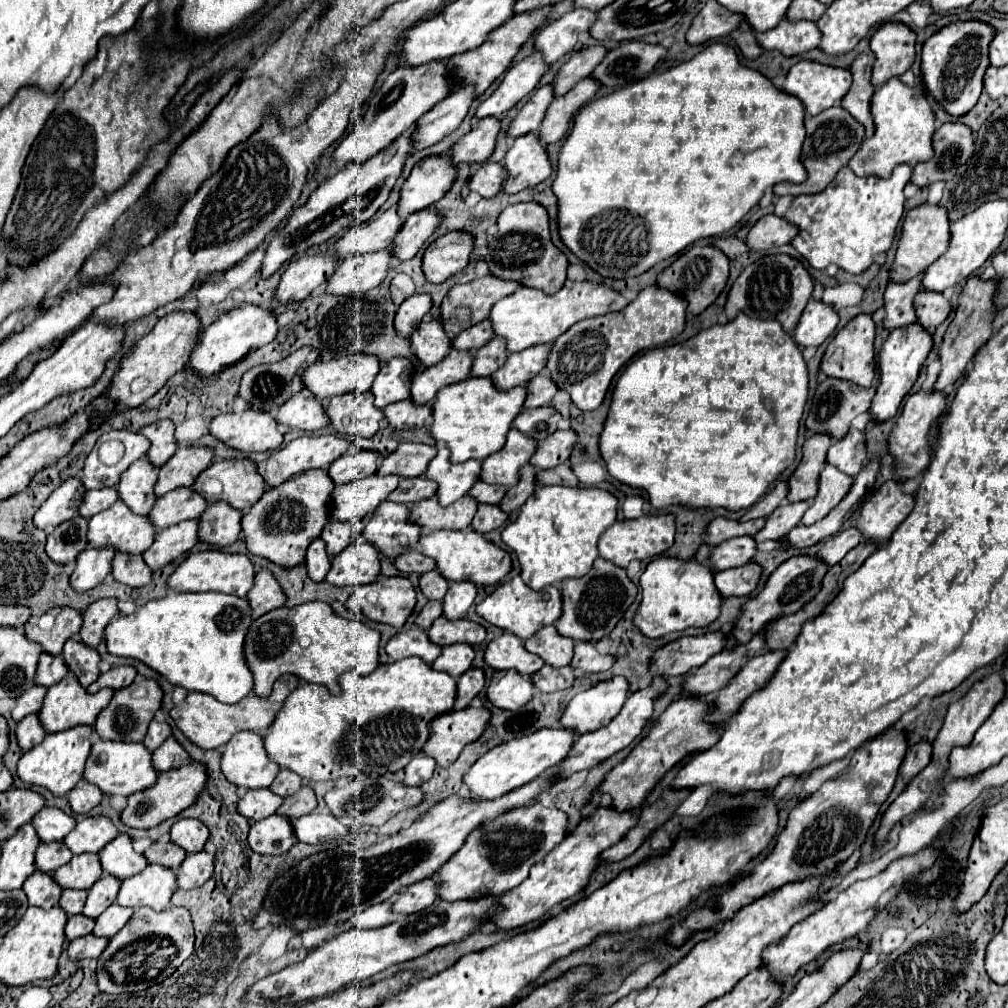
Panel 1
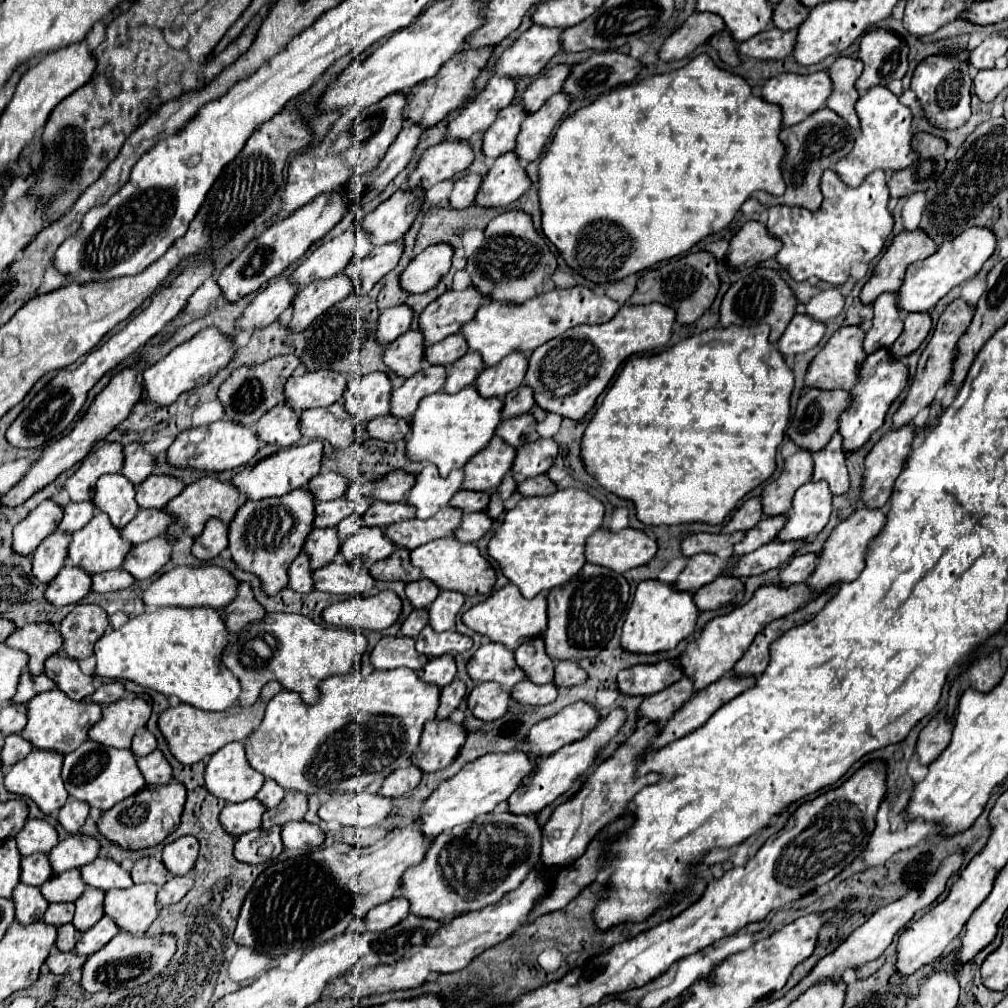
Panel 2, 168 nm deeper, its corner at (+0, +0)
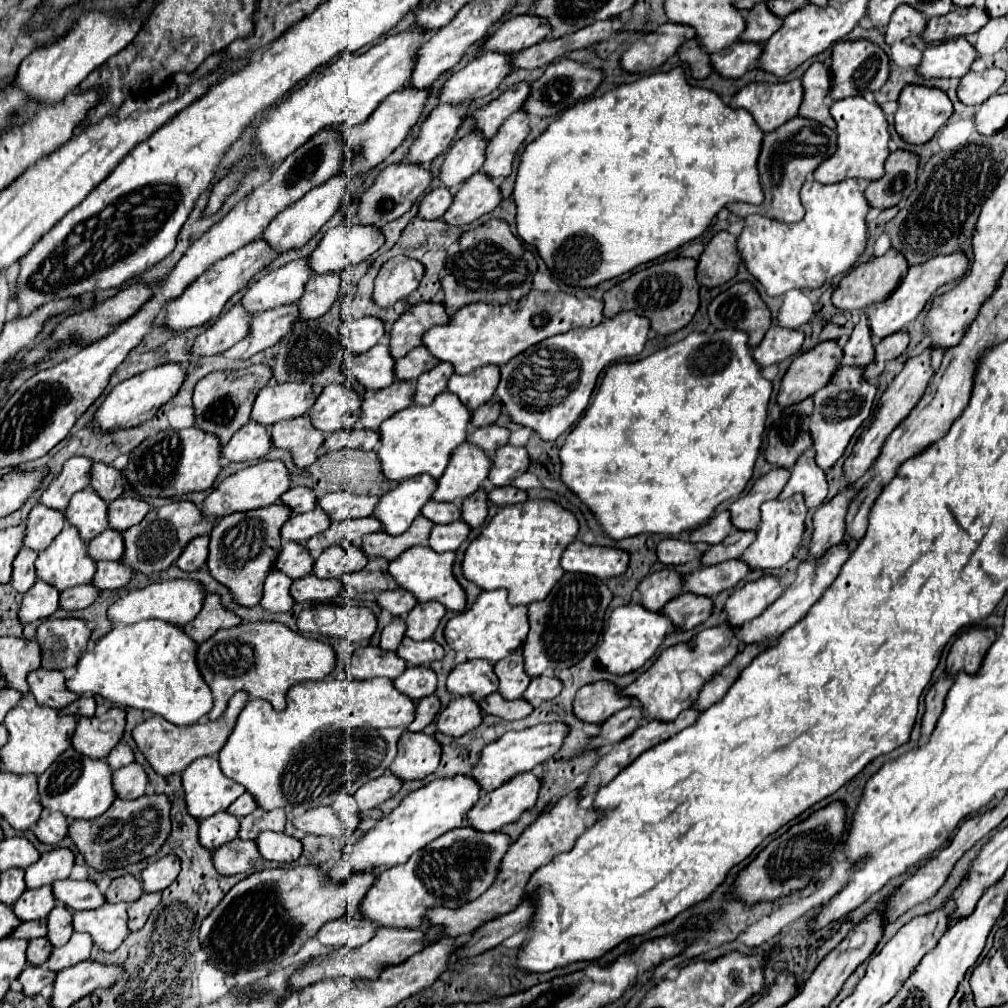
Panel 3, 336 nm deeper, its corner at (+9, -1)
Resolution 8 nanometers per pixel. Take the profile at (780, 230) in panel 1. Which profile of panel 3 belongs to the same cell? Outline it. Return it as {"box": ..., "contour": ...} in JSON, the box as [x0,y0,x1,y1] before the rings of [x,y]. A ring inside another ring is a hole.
{"box":[698,232,738,288],"contour":[[[718,232],[704,248],[698,258],[698,284],[704,288],[716,288],[728,282],[738,270],[736,236],[728,232]]]}

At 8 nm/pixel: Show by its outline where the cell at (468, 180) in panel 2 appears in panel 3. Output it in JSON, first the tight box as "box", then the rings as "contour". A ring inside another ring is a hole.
{"box":[418,188,452,220],"contour":[[[436,188],[432,192],[428,192],[420,204],[418,204],[418,218],[422,220],[436,220],[436,218],[442,218],[442,214],[448,210],[450,206],[450,200],[452,200],[452,194],[450,190],[442,190],[442,188]]]}

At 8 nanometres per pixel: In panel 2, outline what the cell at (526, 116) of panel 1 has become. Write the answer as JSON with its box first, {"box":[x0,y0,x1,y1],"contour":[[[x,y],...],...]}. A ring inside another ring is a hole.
{"box":[483,103,529,157],"contour":[[[513,103],[507,109],[501,109],[497,121],[485,131],[483,153],[487,157],[499,157],[507,151],[513,151],[517,145],[521,123],[527,119],[527,115],[529,113],[521,103]]]}

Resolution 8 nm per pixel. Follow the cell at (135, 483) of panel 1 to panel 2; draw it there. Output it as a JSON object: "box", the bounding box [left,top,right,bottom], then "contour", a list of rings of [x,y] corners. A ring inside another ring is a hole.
{"box":[93,473,139,527],"contour":[[[121,473],[103,475],[97,481],[93,503],[111,517],[115,527],[125,527],[139,511],[135,503],[135,485]]]}

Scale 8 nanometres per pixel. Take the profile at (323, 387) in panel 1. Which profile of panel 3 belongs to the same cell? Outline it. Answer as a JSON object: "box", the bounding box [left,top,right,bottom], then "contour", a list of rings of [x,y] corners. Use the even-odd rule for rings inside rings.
{"box":[250,382,314,426],"contour":[[[286,382],[264,386],[252,406],[250,418],[262,426],[272,426],[280,420],[300,418],[314,404],[314,390],[306,384]]]}

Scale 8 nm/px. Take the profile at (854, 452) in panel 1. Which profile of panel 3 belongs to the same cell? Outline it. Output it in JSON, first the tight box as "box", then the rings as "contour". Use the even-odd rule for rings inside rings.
{"box":[780,450,828,508],"contour":[[[806,450],[796,464],[790,470],[790,480],[780,492],[780,500],[790,498],[792,494],[804,494],[806,506],[808,508],[818,508],[824,498],[826,498],[828,486],[826,486],[826,476],[818,466],[814,466],[814,450]]]}

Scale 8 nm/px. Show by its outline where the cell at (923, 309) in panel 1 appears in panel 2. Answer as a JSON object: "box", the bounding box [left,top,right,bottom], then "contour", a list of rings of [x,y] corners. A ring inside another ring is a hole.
{"box":[891,313,933,359],"contour":[[[909,313],[905,317],[905,329],[903,329],[903,333],[899,335],[899,339],[891,347],[893,357],[899,359],[903,355],[913,353],[925,341],[925,337],[929,335],[931,327],[933,327],[931,313]]]}

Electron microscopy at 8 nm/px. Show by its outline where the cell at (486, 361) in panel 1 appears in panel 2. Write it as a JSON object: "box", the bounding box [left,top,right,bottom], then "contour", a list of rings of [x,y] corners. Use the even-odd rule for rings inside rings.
{"box":[443,351,485,393],"contour":[[[475,351],[465,353],[463,359],[459,359],[447,367],[447,385],[443,391],[457,393],[459,389],[471,385],[483,369],[485,369],[485,365],[483,365],[481,353],[475,353]]]}

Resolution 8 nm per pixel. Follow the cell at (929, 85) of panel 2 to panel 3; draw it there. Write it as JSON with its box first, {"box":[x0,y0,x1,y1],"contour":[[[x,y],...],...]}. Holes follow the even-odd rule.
{"box":[894,86,952,144],"contour":[[[906,86],[898,98],[894,128],[908,144],[926,144],[952,116],[946,92],[924,86]]]}

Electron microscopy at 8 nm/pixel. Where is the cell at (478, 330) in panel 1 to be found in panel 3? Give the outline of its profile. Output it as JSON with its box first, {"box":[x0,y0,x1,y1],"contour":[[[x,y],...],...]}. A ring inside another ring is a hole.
{"box":[394,346,438,382],"contour":[[[418,346],[414,350],[410,350],[406,356],[402,356],[400,360],[396,360],[394,366],[394,378],[402,380],[402,382],[414,382],[422,372],[432,370],[438,362],[434,362],[434,358],[430,358],[430,354],[426,354],[426,348]]]}

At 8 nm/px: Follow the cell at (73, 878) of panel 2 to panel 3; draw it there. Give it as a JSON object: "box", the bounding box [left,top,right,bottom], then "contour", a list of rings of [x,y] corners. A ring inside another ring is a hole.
{"box":[12,886,54,922],"contour":[[[50,886],[38,890],[24,890],[24,894],[12,904],[12,910],[20,922],[44,920],[54,908],[54,898],[50,896]]]}

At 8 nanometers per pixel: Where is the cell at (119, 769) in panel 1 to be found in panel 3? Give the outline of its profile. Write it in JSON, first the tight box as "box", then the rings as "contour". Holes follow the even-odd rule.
{"box":[38,748,114,820],"contour":[[[68,748],[50,764],[50,768],[38,776],[38,802],[48,812],[62,812],[66,818],[94,820],[108,810],[114,802],[114,790],[110,786],[110,768],[104,760],[92,760],[76,750]]]}

